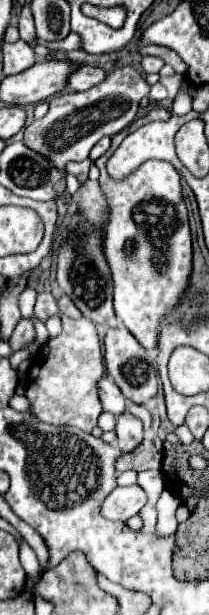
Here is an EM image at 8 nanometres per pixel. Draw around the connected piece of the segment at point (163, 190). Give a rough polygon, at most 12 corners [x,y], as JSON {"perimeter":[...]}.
{"perimeter":[[142,163],[118,183],[110,207],[104,253],[116,317],[146,349],[190,285],[180,175]]}

